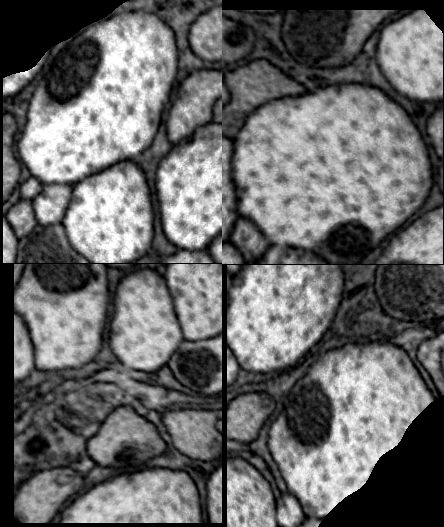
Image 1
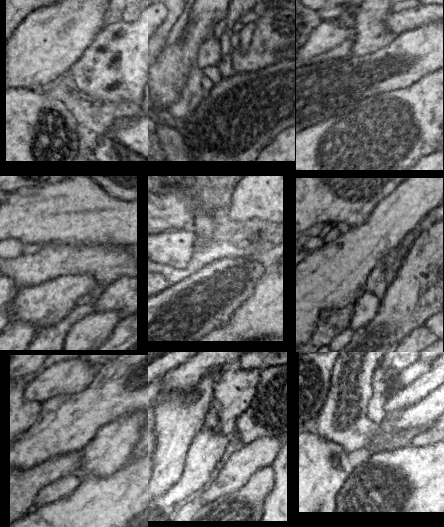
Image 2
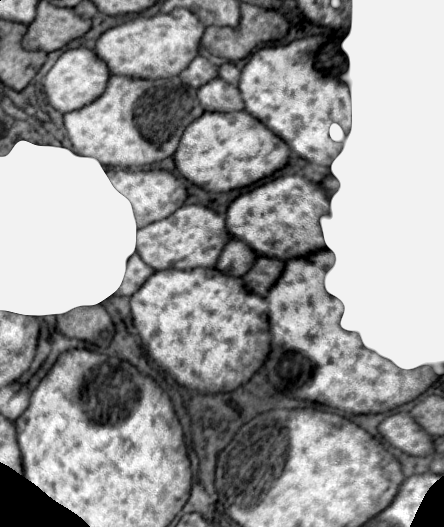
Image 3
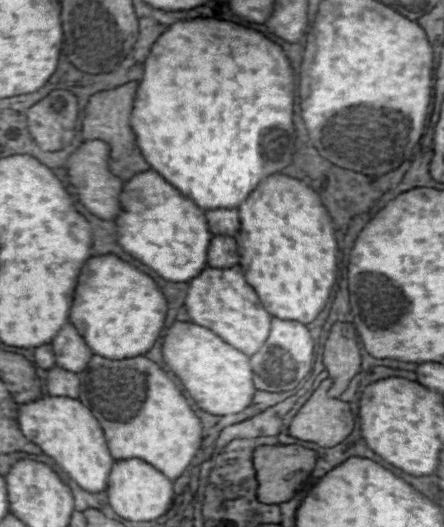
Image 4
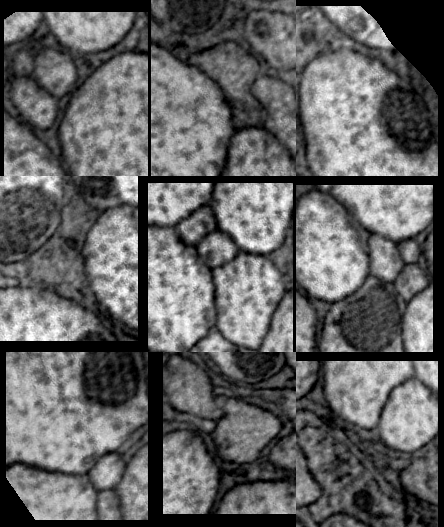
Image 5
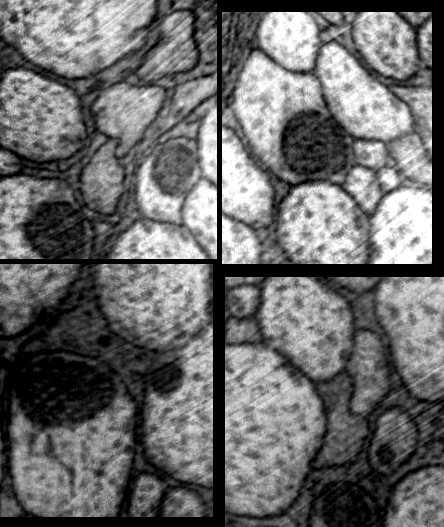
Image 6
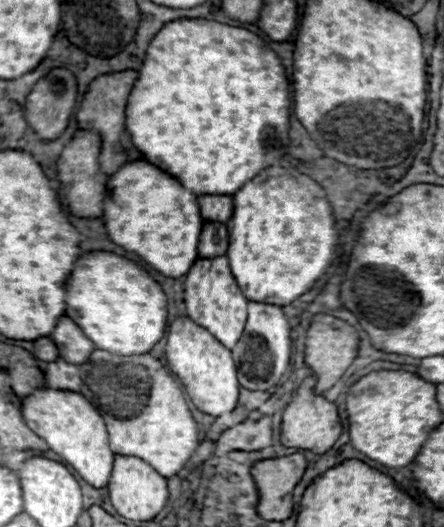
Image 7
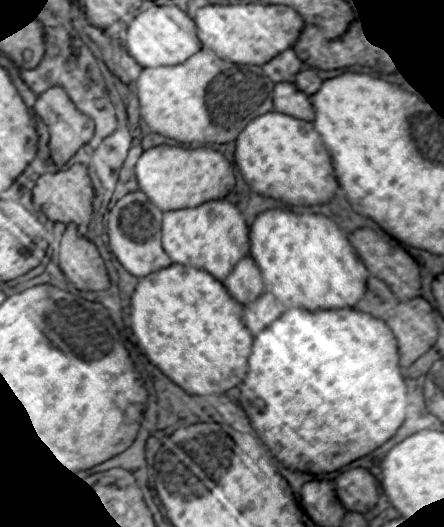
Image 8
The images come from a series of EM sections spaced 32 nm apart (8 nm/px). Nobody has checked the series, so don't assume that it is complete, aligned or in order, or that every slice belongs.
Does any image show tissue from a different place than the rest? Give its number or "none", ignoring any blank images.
2

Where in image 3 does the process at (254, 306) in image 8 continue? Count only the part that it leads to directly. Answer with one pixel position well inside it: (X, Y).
(264, 271)

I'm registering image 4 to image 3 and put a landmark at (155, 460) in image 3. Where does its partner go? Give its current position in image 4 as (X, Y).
(403, 236)

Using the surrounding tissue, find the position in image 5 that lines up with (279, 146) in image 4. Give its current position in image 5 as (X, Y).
(92, 190)

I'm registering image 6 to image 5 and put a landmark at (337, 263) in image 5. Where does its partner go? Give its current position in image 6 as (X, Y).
(321, 212)

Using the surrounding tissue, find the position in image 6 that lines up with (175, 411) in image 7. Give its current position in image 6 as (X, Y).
(256, 126)

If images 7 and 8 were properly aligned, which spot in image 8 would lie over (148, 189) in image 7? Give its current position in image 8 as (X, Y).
(330, 282)

